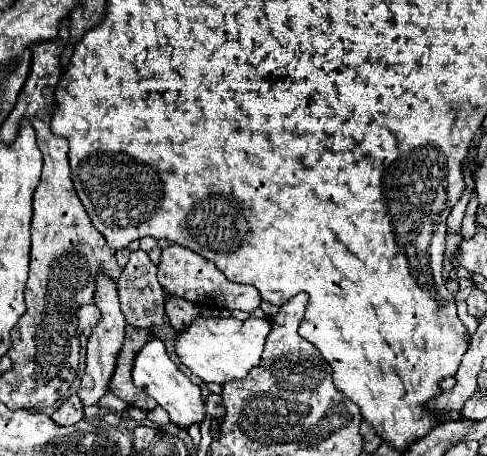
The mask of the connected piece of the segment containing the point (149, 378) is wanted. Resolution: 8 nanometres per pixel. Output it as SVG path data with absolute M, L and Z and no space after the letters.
M158 337L152 339L152 341L148 341L144 345L144 349L136 355L134 369L132 369L132 379L134 379L134 385L138 389L142 389L152 399L156 399L158 405L168 411L170 421L174 425L178 425L180 429L188 431L190 425L200 425L206 419L206 409L204 409L204 399L202 399L200 387L196 383L192 383L190 377L186 373L182 373L170 361L170 357L166 355L164 343Z

